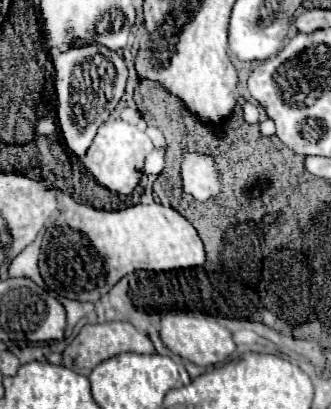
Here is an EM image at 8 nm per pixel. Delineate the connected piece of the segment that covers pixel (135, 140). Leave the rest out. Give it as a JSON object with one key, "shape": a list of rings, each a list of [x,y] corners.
{"shape":[[[120,118],[108,120],[98,128],[98,134],[96,134],[92,146],[88,148],[86,156],[82,158],[82,164],[98,180],[98,184],[102,184],[104,188],[108,188],[110,192],[116,192],[120,196],[130,196],[132,190],[140,182],[144,158],[146,158],[148,150],[150,150],[150,140],[142,130],[138,130],[136,126],[132,126]]]}

